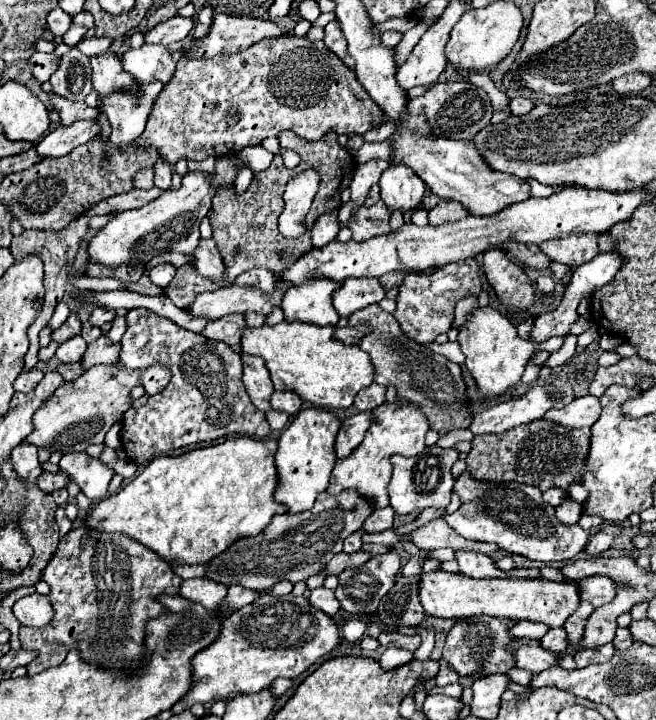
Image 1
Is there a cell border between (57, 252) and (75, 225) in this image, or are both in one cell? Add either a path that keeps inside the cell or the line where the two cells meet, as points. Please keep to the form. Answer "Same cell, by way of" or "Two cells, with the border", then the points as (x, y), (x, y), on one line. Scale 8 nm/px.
Same cell, by way of (62, 236)

